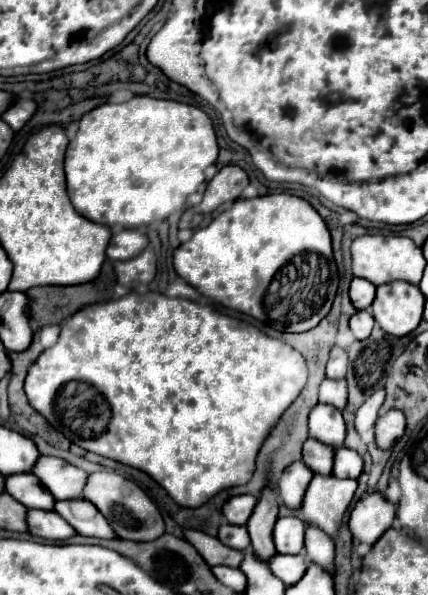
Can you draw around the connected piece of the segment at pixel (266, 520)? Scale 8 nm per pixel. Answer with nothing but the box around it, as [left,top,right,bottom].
[246,486,278,562]

